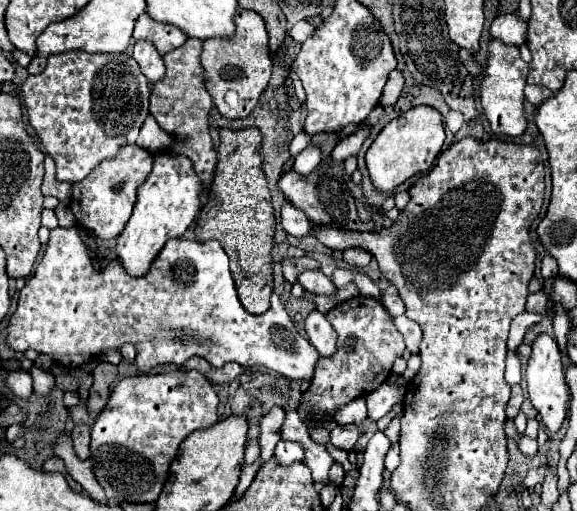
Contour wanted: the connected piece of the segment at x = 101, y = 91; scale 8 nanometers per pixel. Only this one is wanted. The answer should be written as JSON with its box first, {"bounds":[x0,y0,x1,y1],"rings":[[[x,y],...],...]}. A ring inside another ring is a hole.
{"bounds":[21,52,151,184],"rings":[[[65,52],[65,54],[53,54],[49,56],[49,62],[47,62],[47,68],[37,74],[37,76],[29,76],[23,86],[21,86],[21,98],[23,98],[23,104],[27,108],[27,114],[29,114],[29,122],[35,130],[35,134],[39,136],[41,140],[41,146],[43,146],[43,152],[47,152],[53,160],[55,160],[55,166],[57,166],[57,180],[61,182],[69,182],[69,184],[75,184],[75,182],[81,182],[101,160],[105,158],[113,158],[123,146],[127,144],[135,144],[137,136],[139,136],[139,128],[141,124],[145,122],[145,118],[149,116],[149,94],[151,94],[151,88],[149,88],[149,82],[145,80],[145,74],[141,72],[139,64],[133,60],[133,56],[129,56],[127,52],[117,52],[117,54],[85,54],[85,52]]]}

